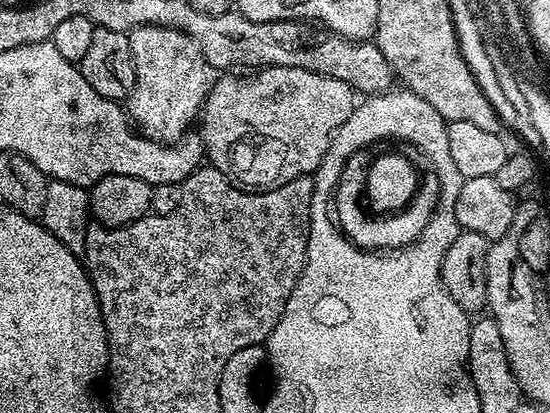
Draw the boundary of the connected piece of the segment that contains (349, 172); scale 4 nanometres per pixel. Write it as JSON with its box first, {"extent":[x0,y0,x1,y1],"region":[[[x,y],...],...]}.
{"extent":[336,154,444,249],"region":[[[366,154],[344,158],[344,162],[340,166],[340,172],[336,178],[336,180],[342,180],[340,188],[338,188],[338,220],[340,220],[340,224],[344,224],[346,232],[350,232],[358,242],[362,242],[364,248],[368,248],[368,246],[373,248],[376,244],[390,246],[390,243],[400,246],[401,249],[416,246],[422,240],[422,236],[426,234],[426,230],[432,226],[432,222],[438,216],[440,206],[442,206],[444,184],[442,184],[436,164],[426,164],[426,168],[428,168],[426,186],[422,188],[412,210],[394,210],[394,214],[386,214],[384,220],[366,218],[366,180],[368,180],[366,166],[368,166]]]}

